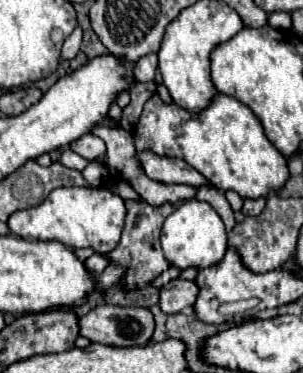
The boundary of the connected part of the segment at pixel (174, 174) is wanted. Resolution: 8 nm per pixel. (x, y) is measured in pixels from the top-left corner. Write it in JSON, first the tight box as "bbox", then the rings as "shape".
{"bbox":[135,152,207,186],"shape":[[[137,152],[135,158],[141,170],[151,180],[165,182],[165,184],[191,184],[191,186],[207,184],[207,180],[195,168],[191,168],[185,160],[155,156],[155,152]]]}

